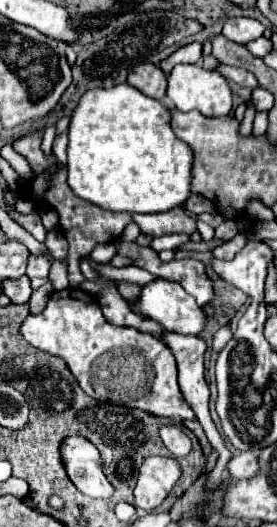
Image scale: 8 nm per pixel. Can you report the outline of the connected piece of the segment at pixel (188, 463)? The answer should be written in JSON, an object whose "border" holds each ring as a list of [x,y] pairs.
{"border":[[[196,437],[192,439],[192,451],[190,451],[186,457],[178,457],[178,461],[180,461],[180,465],[182,465],[184,475],[182,475],[182,479],[178,481],[178,485],[174,487],[172,497],[168,497],[162,507],[158,507],[160,511],[170,511],[170,507],[174,505],[174,501],[200,477],[200,473],[202,473],[202,469],[204,469],[204,453],[202,453],[202,447],[200,447],[200,443],[198,443]]]}

